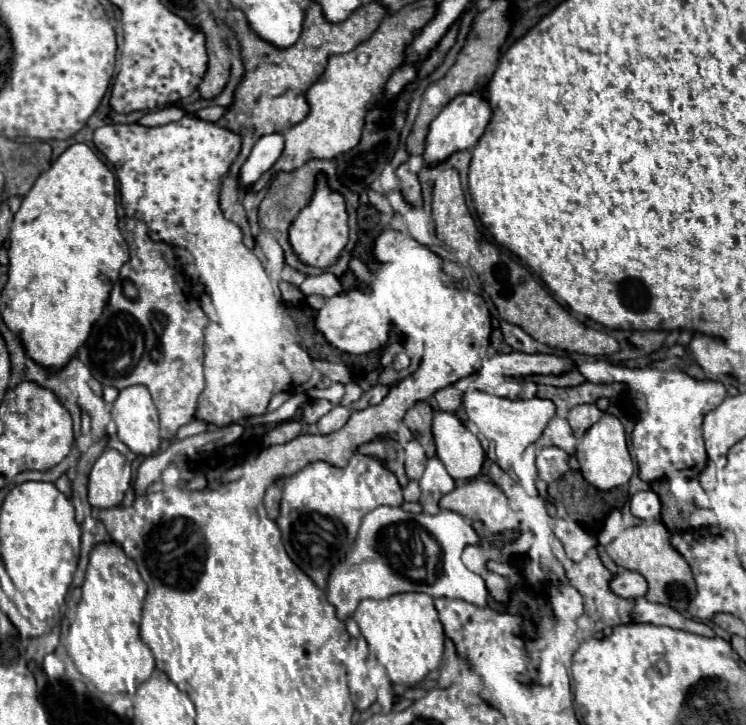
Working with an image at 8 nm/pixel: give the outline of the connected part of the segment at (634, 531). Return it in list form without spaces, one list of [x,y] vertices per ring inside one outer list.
[[[662,521],[640,523],[624,529],[610,545],[606,545],[606,551],[616,565],[644,575],[644,579],[648,581],[648,591],[644,597],[648,601],[676,607],[676,605],[688,605],[694,599],[696,585],[692,579],[692,569],[686,563],[686,559],[672,547],[670,531]]]

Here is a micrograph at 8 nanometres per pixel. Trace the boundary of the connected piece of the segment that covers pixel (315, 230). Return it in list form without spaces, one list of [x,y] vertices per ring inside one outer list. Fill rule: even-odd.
[[[320,175],[318,179],[318,187],[312,201],[300,211],[300,215],[292,223],[290,243],[304,263],[320,267],[320,269],[332,265],[338,259],[344,245],[348,243],[348,213],[346,213],[344,197],[328,189],[324,175]]]

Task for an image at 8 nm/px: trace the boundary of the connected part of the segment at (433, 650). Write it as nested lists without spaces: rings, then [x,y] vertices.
[[[398,593],[388,599],[360,601],[352,619],[358,623],[370,651],[386,667],[396,685],[416,685],[430,671],[440,667],[444,653],[444,629],[438,619],[434,599],[426,593]]]

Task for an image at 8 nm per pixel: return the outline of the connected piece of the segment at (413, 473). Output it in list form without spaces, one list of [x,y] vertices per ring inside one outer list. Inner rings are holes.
[[[410,441],[406,447],[406,475],[408,479],[412,481],[418,481],[426,469],[426,455],[424,455],[424,449],[418,441]]]

